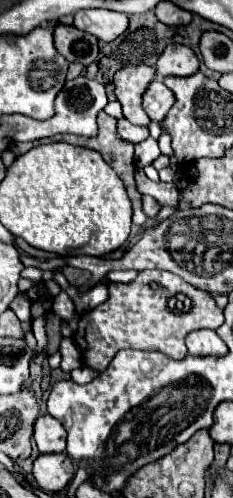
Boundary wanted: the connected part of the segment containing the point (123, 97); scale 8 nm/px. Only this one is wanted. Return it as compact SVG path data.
M131 65L115 73L113 77L115 95L117 95L117 101L123 105L123 113L127 121L135 125L149 123L149 117L141 105L141 97L153 79L155 79L155 67L149 67L149 65Z

